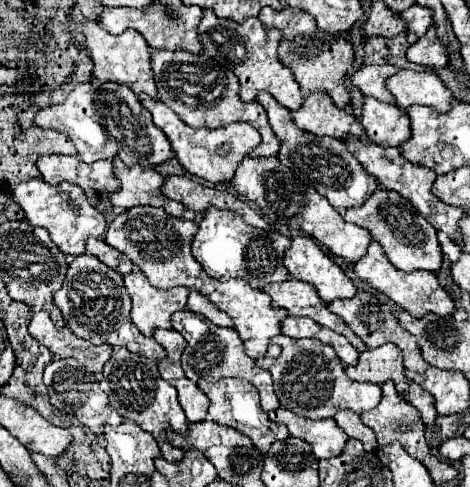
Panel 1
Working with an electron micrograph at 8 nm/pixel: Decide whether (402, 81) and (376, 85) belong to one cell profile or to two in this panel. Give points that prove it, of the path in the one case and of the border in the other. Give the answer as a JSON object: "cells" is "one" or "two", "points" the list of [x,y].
{"cells":"two","points":[[395,104],[394,96],[391,96],[390,91],[386,87],[386,81],[388,77],[397,73],[397,68]]}

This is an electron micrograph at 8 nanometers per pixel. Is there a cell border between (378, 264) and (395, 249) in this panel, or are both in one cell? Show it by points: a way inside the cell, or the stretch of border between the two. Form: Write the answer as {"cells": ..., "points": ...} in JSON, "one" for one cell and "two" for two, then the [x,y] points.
{"cells":"two","points":[[373,240],[382,246],[388,261],[396,269],[401,269],[405,272],[426,270],[435,273]]}

